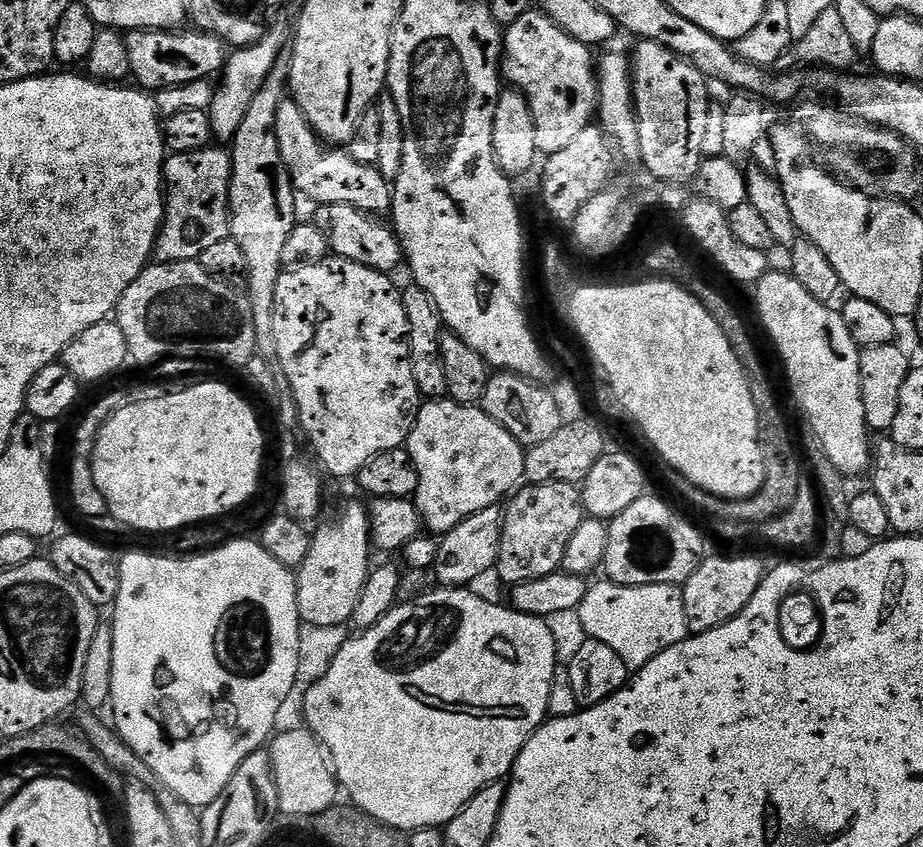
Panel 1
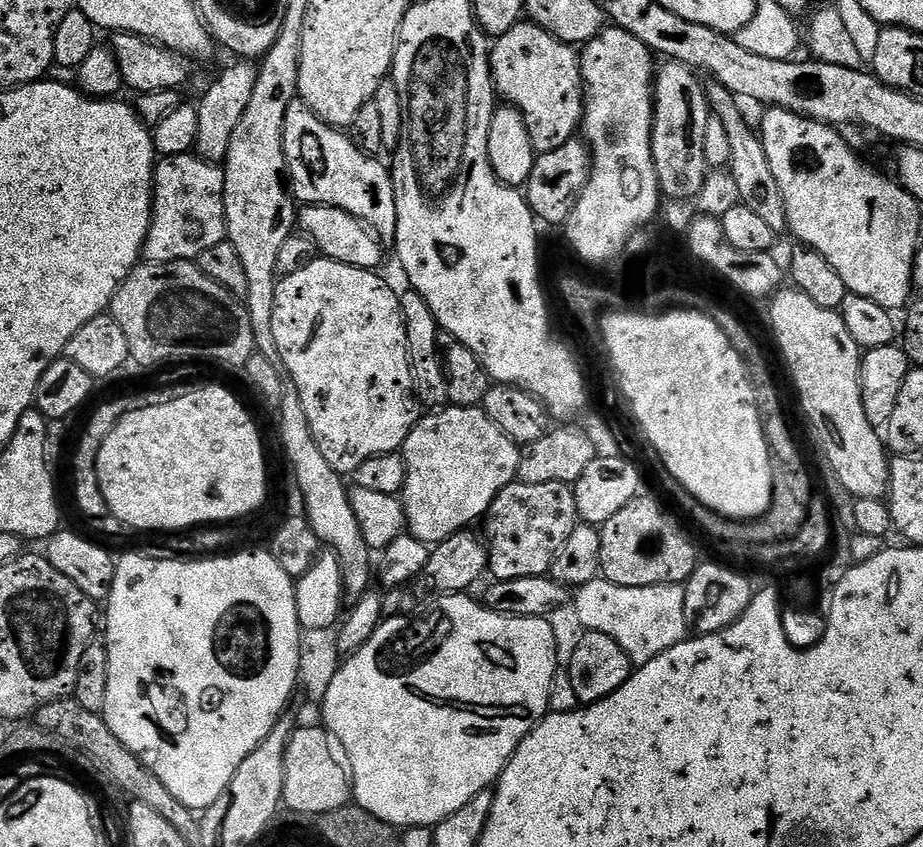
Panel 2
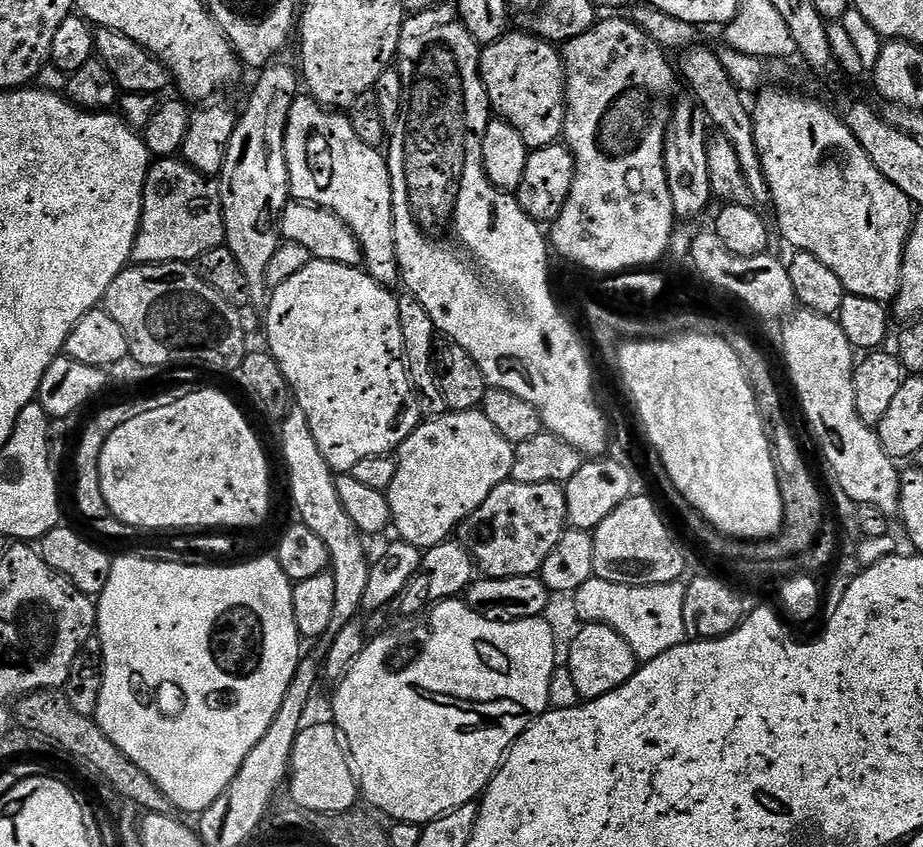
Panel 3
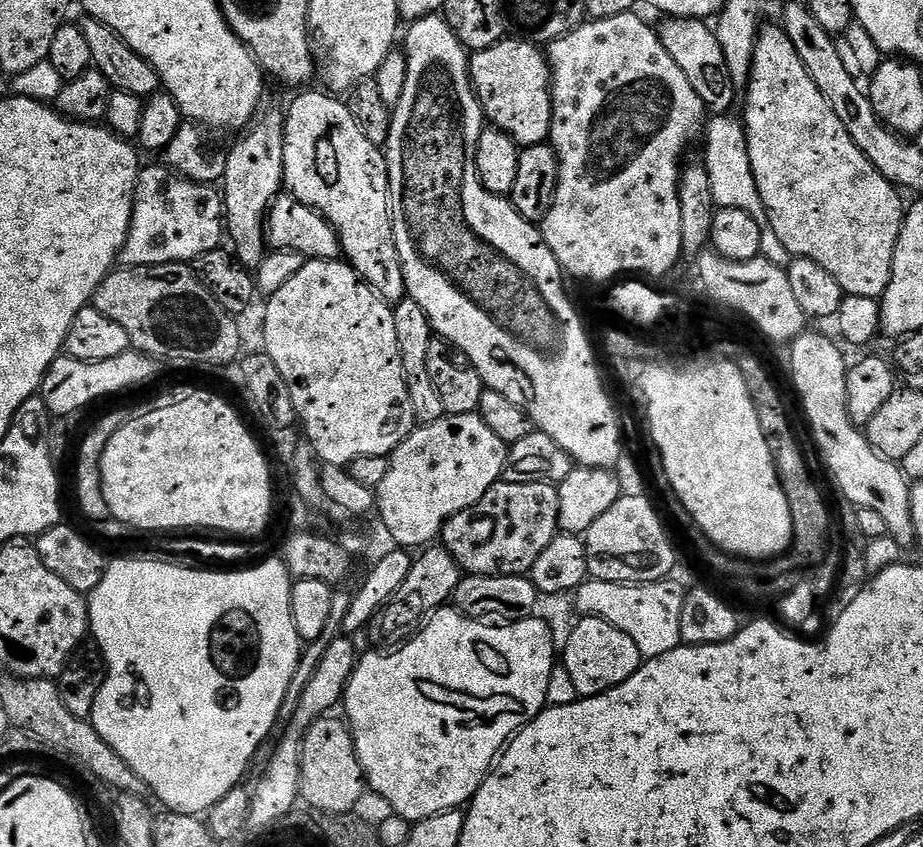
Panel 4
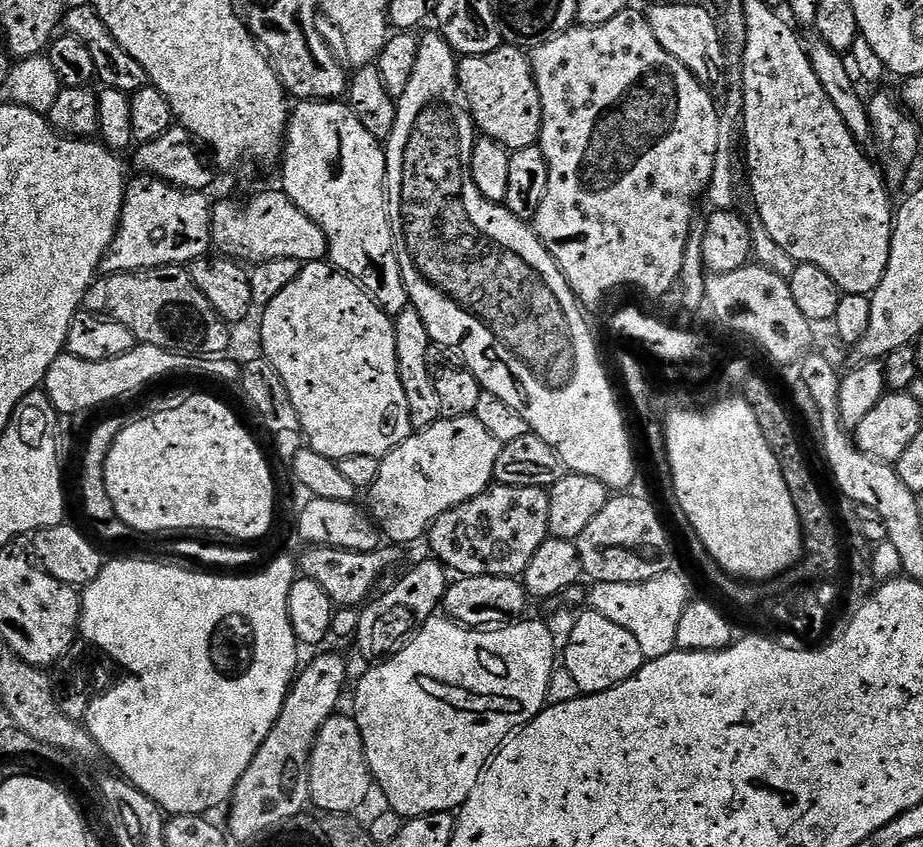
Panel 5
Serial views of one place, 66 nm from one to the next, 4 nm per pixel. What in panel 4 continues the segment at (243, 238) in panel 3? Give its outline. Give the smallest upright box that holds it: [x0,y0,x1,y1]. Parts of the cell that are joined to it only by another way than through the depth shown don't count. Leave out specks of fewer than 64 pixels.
[222,107,285,270]

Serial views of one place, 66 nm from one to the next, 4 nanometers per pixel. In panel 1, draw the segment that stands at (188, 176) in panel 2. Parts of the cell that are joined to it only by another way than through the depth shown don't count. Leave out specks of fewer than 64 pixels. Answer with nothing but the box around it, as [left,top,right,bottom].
[154,146,232,264]

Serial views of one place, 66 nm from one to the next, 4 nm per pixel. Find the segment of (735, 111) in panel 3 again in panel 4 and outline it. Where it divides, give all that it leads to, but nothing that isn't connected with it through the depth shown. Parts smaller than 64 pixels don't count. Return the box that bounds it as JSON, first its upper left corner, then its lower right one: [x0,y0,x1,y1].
[659,18,738,114]

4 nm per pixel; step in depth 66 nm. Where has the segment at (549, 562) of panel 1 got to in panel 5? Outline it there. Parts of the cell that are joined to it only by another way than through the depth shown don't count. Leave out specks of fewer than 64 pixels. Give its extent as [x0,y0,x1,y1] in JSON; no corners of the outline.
[426,483,550,577]

